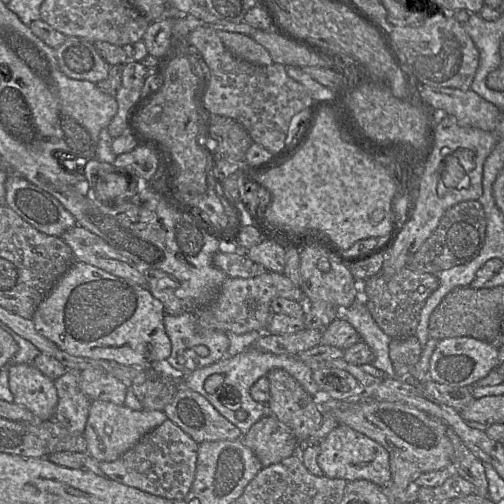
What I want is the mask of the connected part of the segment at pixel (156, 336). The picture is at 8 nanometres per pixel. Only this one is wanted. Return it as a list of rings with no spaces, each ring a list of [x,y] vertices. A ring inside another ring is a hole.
[[[76,261],[58,280],[37,307],[32,321],[38,334],[75,357],[153,369],[157,362],[167,360],[171,353],[162,302],[152,296],[147,288],[80,261]]]

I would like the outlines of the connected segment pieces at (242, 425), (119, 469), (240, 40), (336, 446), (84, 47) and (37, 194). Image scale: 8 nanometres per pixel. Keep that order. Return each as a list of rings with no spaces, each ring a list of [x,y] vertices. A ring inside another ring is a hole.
[[[249,347],[241,353],[232,357],[225,357],[210,366],[197,369],[183,376],[182,387],[193,390],[203,397],[229,422],[234,424],[243,435],[246,435],[250,428],[259,421],[267,413],[267,405],[255,401],[250,394],[250,388],[261,377],[267,376],[267,373],[272,369],[283,369],[288,372],[303,389],[316,399],[322,396],[320,390],[312,377],[312,369],[304,362],[299,360],[295,355],[277,355],[268,352],[261,352],[253,347]],[[211,375],[221,375],[224,380],[221,386],[218,387],[218,396],[209,394],[204,389],[204,383]],[[238,407],[247,412],[247,419],[240,421],[237,419],[235,409]]]
[[[167,419],[113,462],[100,462],[102,473],[121,484],[167,499],[184,500],[196,473],[198,443]]]
[[[217,31],[226,48],[236,57],[257,65],[271,65],[273,60],[270,53],[250,35]]]
[[[338,424],[319,443],[317,463],[324,475],[330,478],[345,479],[346,481],[368,480],[385,487],[390,483],[391,470],[388,451],[378,442],[352,429]]]
[[[67,36],[55,51],[60,70],[69,78],[96,84],[108,77],[111,66],[99,54],[94,43]]]
[[[9,175],[5,182],[5,189],[6,205],[38,231],[61,237],[65,231],[77,225],[74,216],[54,196],[23,177]]]

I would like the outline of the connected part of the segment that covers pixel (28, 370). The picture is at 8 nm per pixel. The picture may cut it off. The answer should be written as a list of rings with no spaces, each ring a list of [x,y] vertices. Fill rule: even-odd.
[[[33,363],[11,365],[8,383],[15,404],[31,411],[36,421],[54,419],[58,403],[54,381]]]

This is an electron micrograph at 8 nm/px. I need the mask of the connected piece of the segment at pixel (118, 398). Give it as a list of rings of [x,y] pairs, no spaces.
[[[99,368],[80,372],[80,388],[90,401],[106,401],[124,405],[128,385]]]

